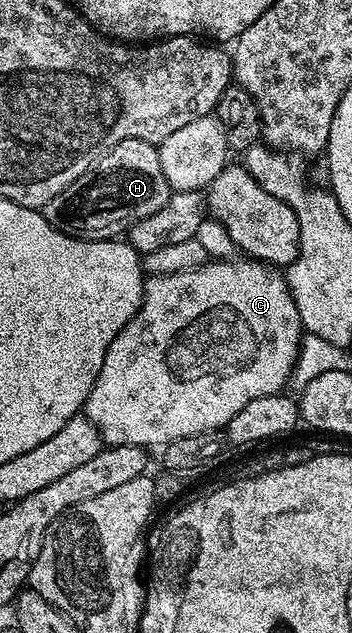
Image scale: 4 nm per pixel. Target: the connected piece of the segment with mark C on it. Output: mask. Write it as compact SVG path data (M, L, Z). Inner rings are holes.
M249 256L239 257L239 262L227 260L208 260L202 266L191 270L181 270L171 274L152 274L143 281L142 293L138 303L138 311L124 324L124 328L108 344L108 352L104 356L104 364L100 364L100 376L96 376L96 384L92 384L92 392L84 407L84 417L97 428L98 434L106 446L141 446L164 448L172 440L180 440L184 436L209 434L221 431L244 408L244 404L252 400L260 400L260 396L272 396L287 389L291 381L294 365L298 359L298 345L302 343L303 328L300 312L286 289L286 275L269 263L257 261Z

